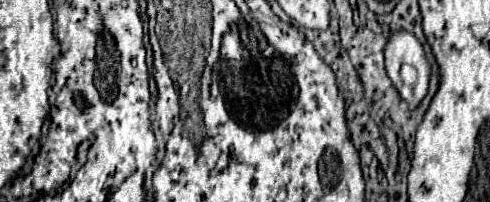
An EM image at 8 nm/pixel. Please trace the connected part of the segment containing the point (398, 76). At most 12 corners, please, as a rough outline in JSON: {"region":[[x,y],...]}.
{"region":[[395,31],[385,69],[399,97],[417,109],[431,65],[417,37]]}

